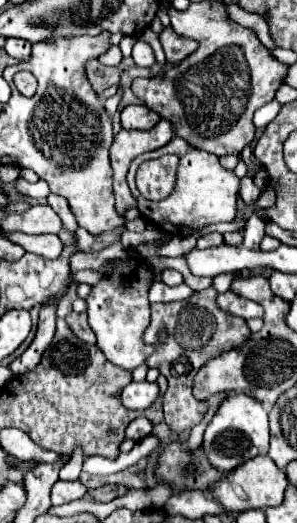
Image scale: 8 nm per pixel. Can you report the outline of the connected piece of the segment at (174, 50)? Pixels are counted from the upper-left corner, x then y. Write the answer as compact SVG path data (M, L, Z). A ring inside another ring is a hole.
M166 27L160 33L160 41L162 41L168 63L180 63L182 59L186 59L190 53L194 53L198 49L198 43L194 39L184 39L184 37L176 35L172 27Z

